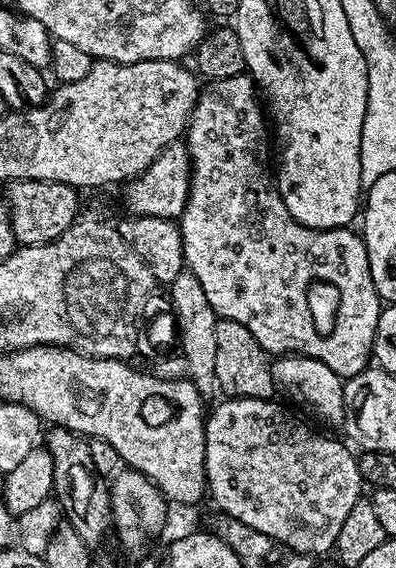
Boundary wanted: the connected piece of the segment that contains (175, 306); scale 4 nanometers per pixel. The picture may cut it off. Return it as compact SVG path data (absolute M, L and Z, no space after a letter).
M182 270L178 277L167 288L172 298L170 311L176 317L178 347L189 365L187 378L199 389L201 396L217 394L216 374L214 373L214 357L218 354L218 337L216 336L216 320L218 316L206 297L206 292L198 282L198 277L190 270Z

